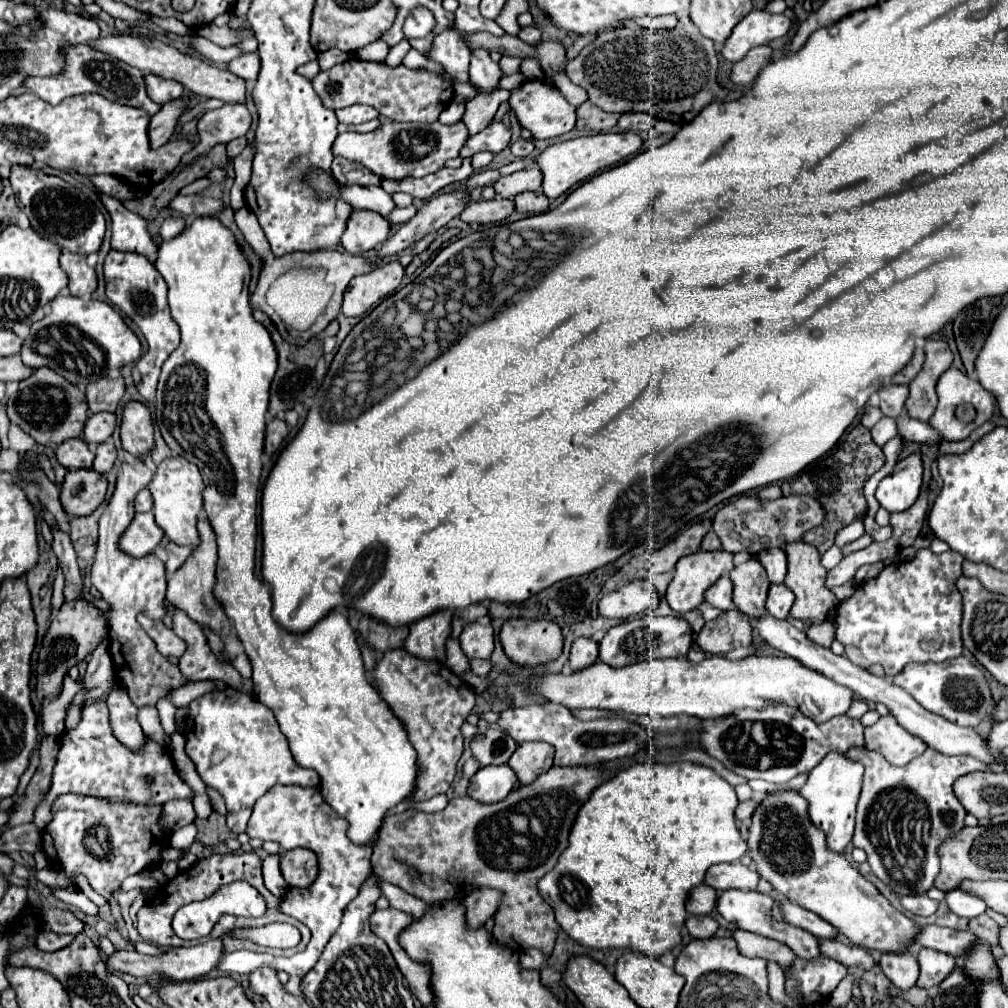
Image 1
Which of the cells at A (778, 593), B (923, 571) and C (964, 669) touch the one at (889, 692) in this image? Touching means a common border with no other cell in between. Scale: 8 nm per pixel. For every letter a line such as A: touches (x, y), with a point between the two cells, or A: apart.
A: touches (775, 617)
B: touches (854, 663)
C: touches (928, 709)

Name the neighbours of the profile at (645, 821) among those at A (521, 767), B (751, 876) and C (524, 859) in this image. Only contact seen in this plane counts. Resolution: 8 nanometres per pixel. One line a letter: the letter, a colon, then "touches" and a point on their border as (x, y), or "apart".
A: apart
B: touches (718, 863)
C: touches (561, 853)

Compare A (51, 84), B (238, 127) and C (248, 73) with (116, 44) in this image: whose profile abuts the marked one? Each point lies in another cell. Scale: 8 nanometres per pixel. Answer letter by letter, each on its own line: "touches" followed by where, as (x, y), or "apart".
A: touches (117, 58)
B: touches (234, 102)
C: touches (236, 75)

